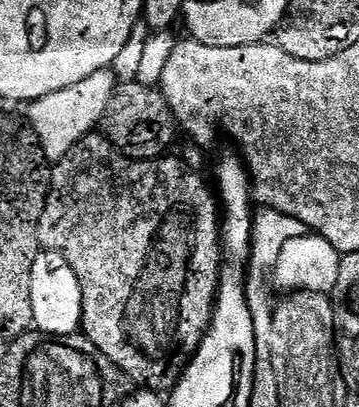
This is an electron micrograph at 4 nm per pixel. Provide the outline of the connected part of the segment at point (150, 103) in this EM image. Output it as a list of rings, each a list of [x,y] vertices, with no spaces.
[[[137,80],[116,85],[101,123],[103,137],[127,158],[154,160],[164,157],[177,135],[177,123],[162,93],[154,86],[143,86]]]

